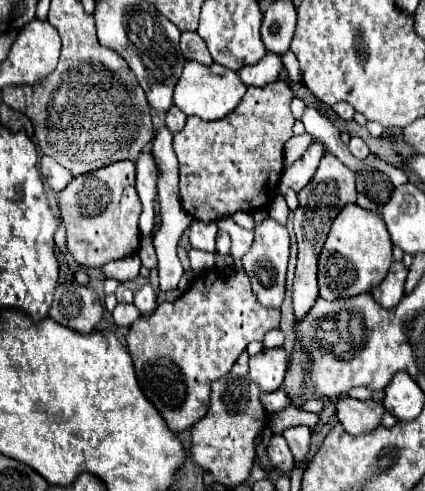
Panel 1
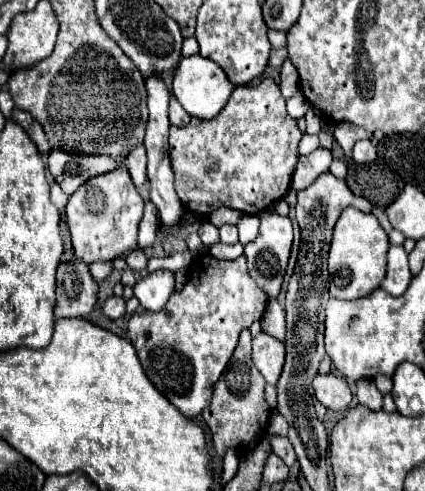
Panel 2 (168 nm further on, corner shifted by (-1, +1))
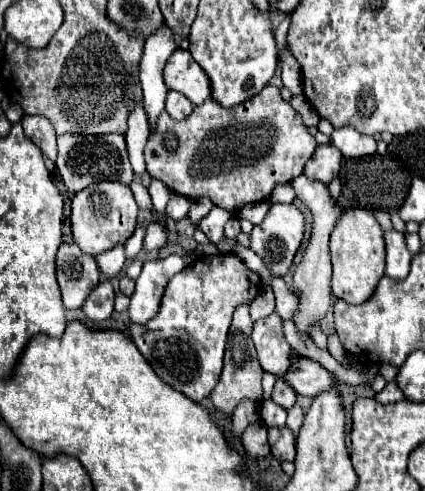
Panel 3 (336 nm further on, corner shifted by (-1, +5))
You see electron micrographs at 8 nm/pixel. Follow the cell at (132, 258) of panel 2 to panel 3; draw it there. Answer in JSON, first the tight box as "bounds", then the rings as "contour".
{"bounds":[144,223,166,251],"contour":[[[150,223],[146,229],[146,237],[144,237],[144,251],[154,251],[154,249],[162,249],[166,245],[166,233],[158,223]]]}

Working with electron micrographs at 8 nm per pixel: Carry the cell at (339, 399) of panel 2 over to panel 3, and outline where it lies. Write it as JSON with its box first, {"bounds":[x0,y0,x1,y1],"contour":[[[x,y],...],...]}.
{"bounds":[284,359,334,397],"contour":[[[300,359],[284,377],[290,381],[298,395],[310,397],[316,397],[318,393],[324,393],[334,385],[334,375],[312,359]]]}

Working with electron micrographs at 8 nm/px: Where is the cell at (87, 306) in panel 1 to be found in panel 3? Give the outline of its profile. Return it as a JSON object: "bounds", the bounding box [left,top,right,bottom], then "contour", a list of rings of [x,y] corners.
{"bounds":[56,243,100,309],"contour":[[[62,243],[56,255],[56,275],[66,309],[80,309],[98,285],[100,269],[96,259],[82,253],[76,243]]]}

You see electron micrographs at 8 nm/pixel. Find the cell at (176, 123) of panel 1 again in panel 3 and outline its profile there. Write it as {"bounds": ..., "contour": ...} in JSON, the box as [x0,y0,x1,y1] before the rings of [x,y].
{"bounds":[166,91,194,121],"contour":[[[170,91],[168,93],[168,97],[166,97],[166,111],[170,113],[172,119],[182,121],[184,117],[188,117],[192,113],[192,109],[194,109],[194,105],[184,95],[180,95],[178,91]]]}

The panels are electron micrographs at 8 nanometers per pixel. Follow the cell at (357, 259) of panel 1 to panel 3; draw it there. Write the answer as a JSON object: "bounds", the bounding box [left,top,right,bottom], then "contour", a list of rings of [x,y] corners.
{"bounds":[330,209,384,303],"contour":[[[346,209],[330,235],[332,293],[348,303],[364,303],[384,277],[384,231],[368,209]]]}

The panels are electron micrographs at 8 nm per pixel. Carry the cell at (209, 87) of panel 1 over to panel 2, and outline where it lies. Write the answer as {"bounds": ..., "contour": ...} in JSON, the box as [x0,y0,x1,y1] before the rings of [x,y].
{"bounds":[172,55,234,119],"contour":[[[200,55],[182,57],[182,61],[174,69],[172,93],[192,117],[194,115],[200,119],[216,117],[216,113],[220,113],[220,109],[226,105],[228,97],[232,95],[232,89],[234,85],[228,81],[228,77],[224,77],[224,71],[218,65],[214,65],[214,61],[208,61]]]}

